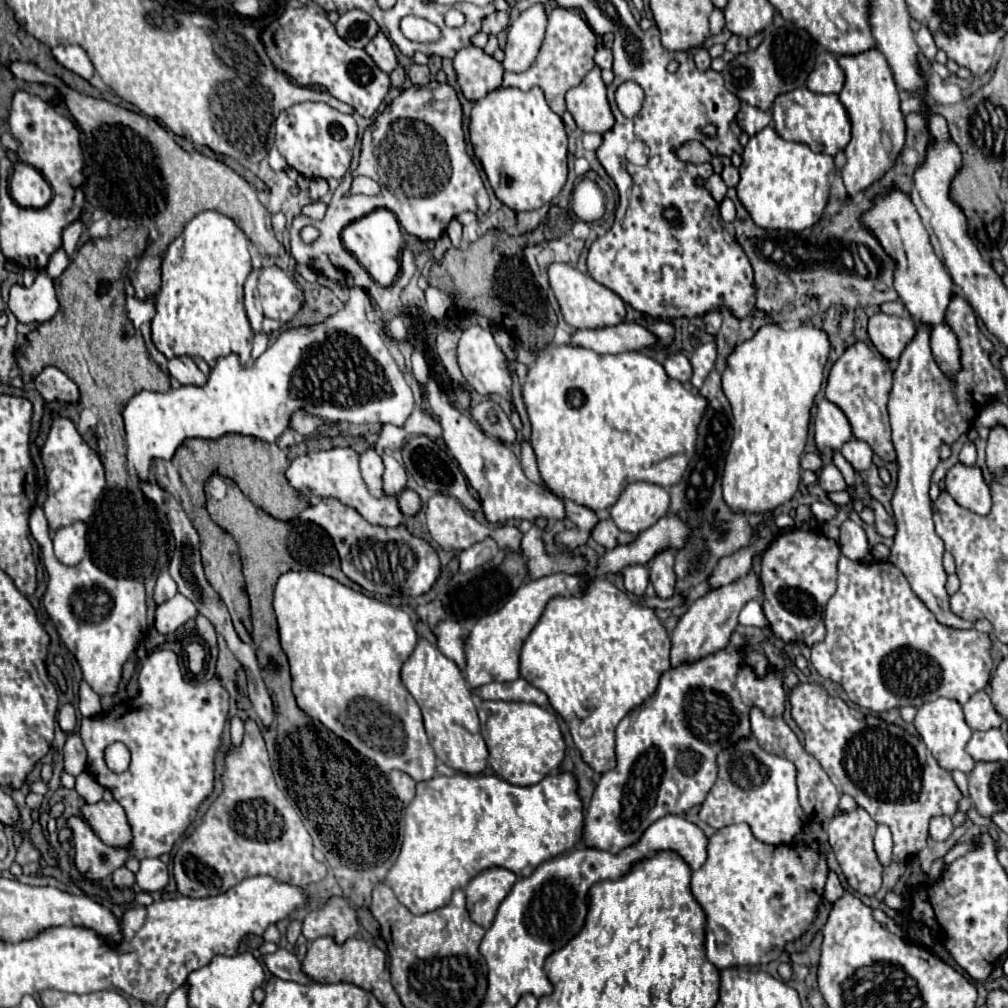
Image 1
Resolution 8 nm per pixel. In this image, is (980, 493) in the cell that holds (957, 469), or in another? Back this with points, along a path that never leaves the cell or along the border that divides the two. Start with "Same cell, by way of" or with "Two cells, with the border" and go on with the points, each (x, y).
Same cell, by way of (971, 480)

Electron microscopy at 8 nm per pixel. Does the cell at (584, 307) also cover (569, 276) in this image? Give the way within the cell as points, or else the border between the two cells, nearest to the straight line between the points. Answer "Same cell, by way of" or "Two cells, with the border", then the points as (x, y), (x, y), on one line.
Same cell, by way of (575, 296)

